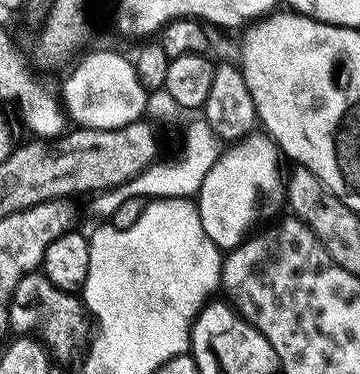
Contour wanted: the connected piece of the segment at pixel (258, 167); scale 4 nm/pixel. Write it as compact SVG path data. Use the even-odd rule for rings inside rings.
M256 136L225 148L200 187L198 208L202 227L206 227L206 235L221 251L243 245L257 228L255 225L263 217L274 216L286 201L286 181L282 173L280 177L282 154L271 137Z

